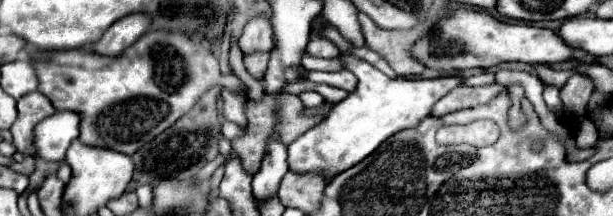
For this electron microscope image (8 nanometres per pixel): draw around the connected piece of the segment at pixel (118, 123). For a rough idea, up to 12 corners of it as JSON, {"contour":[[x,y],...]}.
{"contour":[[181,33],[29,53],[79,141],[133,155],[221,83]]}

